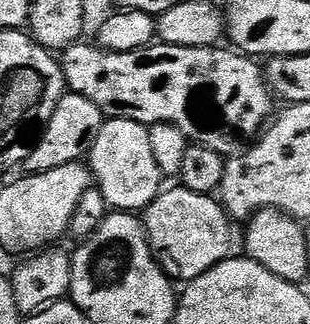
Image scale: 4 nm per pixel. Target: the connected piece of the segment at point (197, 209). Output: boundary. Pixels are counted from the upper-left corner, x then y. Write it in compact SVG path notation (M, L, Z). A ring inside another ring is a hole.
M175 185L172 189L163 190L146 207L142 220L150 250L157 255L158 263L171 280L190 282L231 254L232 225L225 208L215 196L193 193L186 187Z

